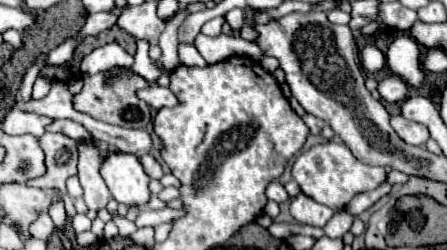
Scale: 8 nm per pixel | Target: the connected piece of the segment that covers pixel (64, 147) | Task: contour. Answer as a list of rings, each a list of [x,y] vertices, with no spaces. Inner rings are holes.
[[[45,133],[39,139],[43,151],[45,151],[45,165],[47,173],[43,177],[37,177],[29,181],[29,187],[39,187],[39,189],[59,189],[65,205],[67,216],[73,218],[76,209],[73,199],[65,191],[65,181],[75,175],[77,171],[77,157],[79,149],[75,139],[63,135],[63,133]]]

